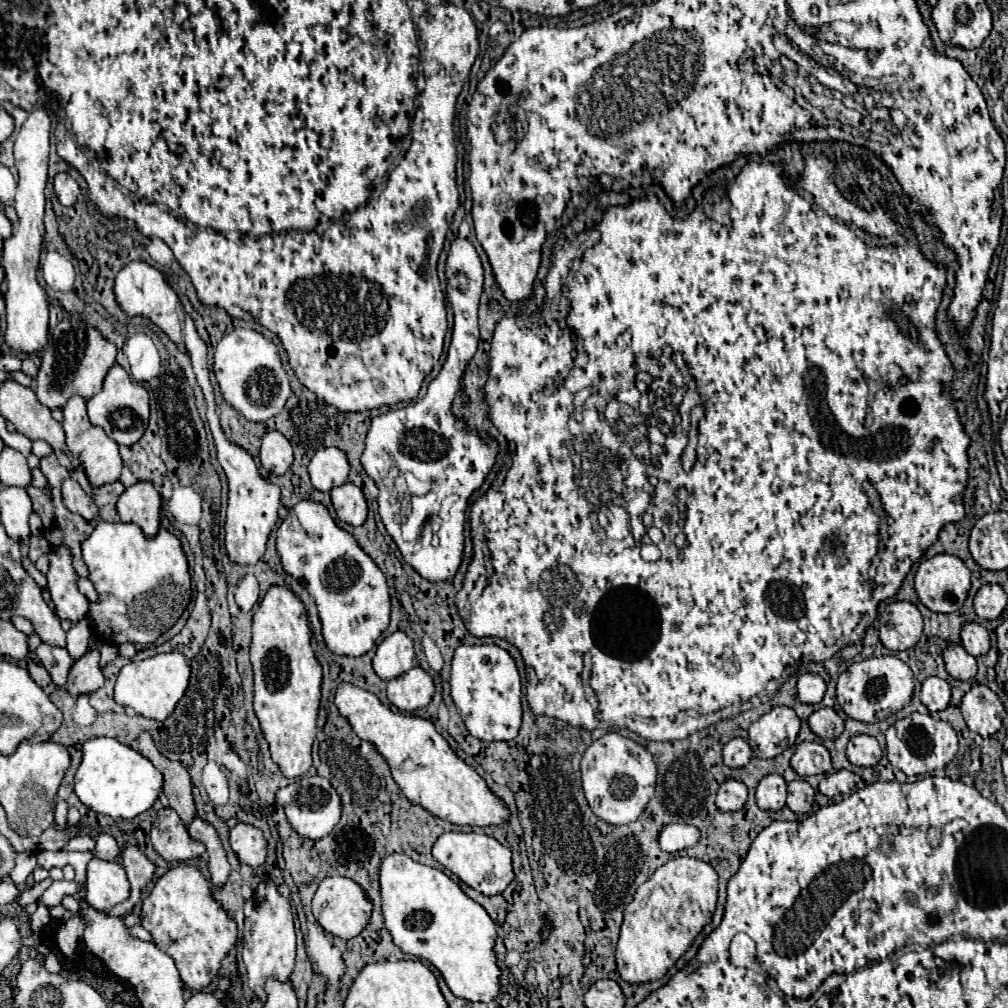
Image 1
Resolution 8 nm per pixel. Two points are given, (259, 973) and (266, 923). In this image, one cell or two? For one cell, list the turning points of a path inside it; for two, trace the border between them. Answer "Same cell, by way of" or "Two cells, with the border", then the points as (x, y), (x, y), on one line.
Same cell, by way of (263, 949)

